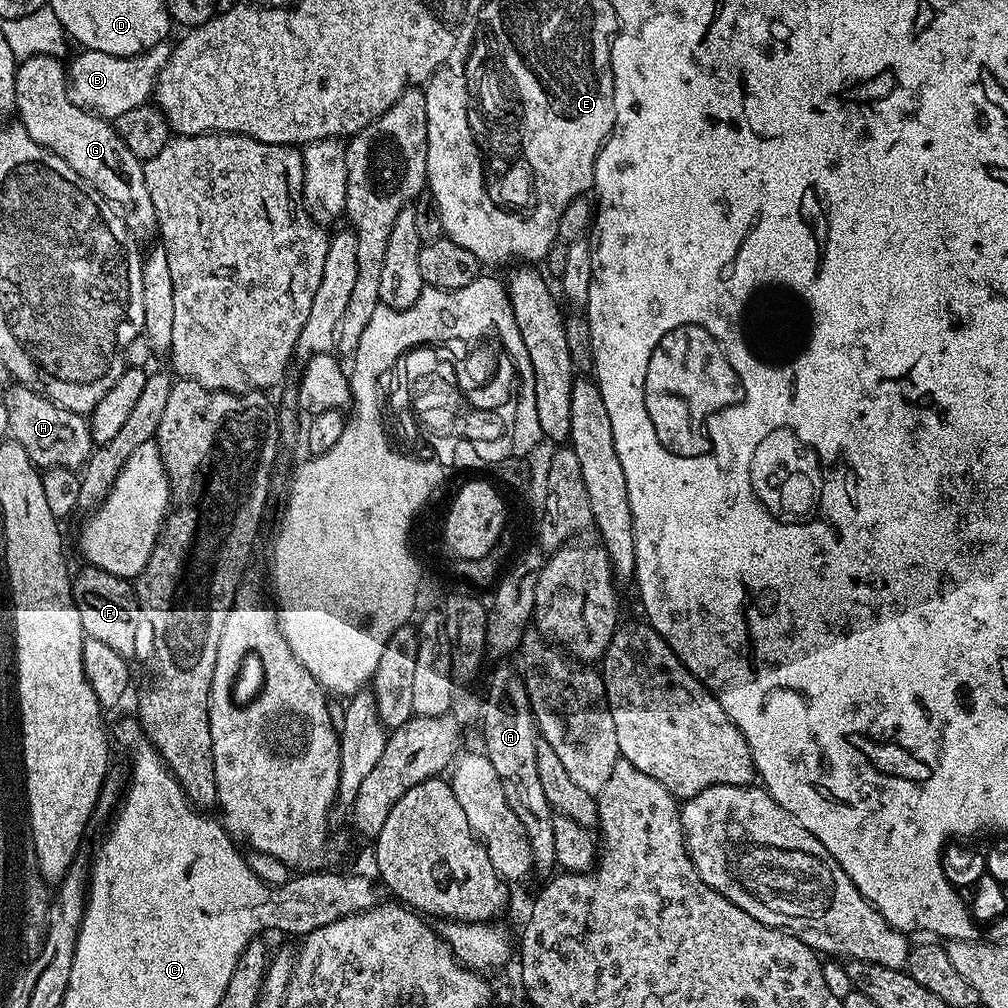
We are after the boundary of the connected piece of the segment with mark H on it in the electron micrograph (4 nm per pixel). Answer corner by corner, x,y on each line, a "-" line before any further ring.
12,386
2,399
9,410
8,431
11,439
17,440
30,454
36,467
79,469
88,463
88,457
94,451
92,435
88,429
88,420
79,412
71,412
45,398
33,388

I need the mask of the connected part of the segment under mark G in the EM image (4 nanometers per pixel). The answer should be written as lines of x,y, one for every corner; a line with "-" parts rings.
35,56
19,61
16,69
15,111
20,112
18,123
24,127
26,134
30,134
30,138
34,138
34,142
38,142
38,146
62,158
62,162
66,162
66,166
70,166
74,174
86,178
86,182
94,186
94,190
101,192
105,200
109,200
119,209
124,217
124,225
132,231
133,236
143,238
143,236
157,235
156,211
154,202
150,198
150,190
146,190
142,161
134,154
130,154
126,142
122,142
122,138
109,121
87,112
85,108
80,108
73,102
68,92
68,74
63,59
55,56

